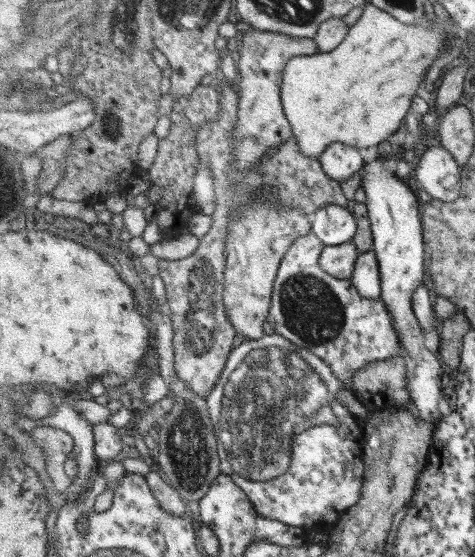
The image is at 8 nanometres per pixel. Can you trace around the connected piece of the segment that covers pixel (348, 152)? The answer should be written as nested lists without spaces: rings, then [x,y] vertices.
[[[340,141],[334,142],[320,158],[327,175],[340,182],[354,176],[360,168],[364,168],[364,160],[358,149]]]

